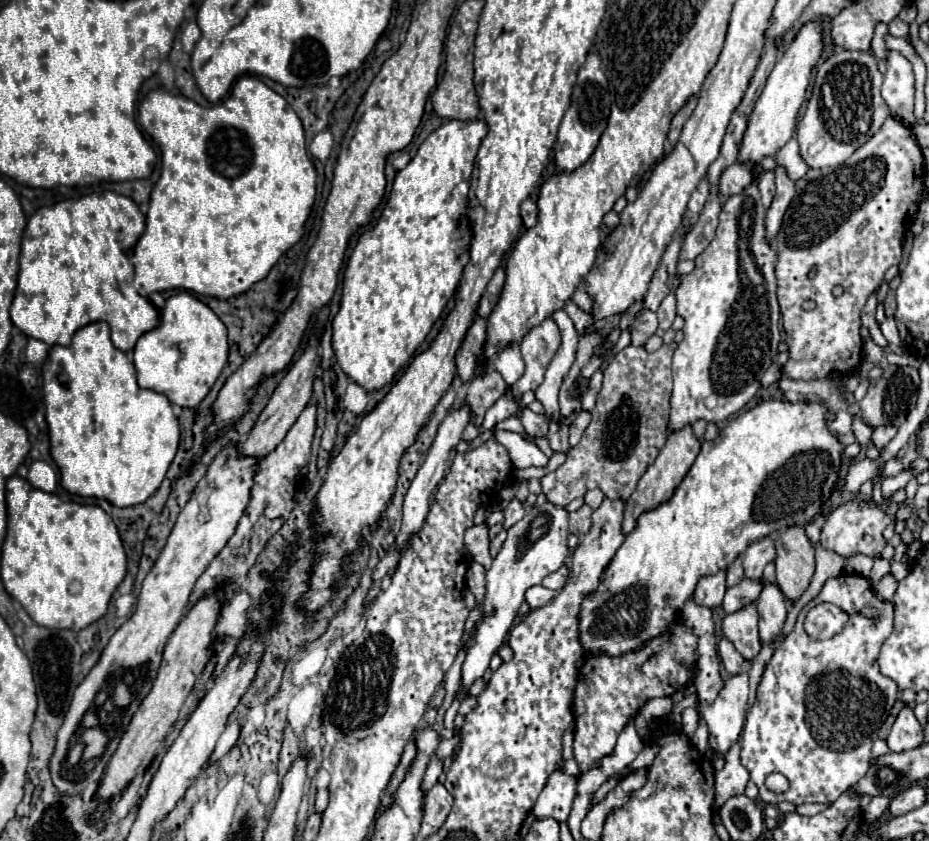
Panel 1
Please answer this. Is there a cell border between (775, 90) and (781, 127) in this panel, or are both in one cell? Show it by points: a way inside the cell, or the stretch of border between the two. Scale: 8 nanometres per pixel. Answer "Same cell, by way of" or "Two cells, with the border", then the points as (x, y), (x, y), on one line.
Same cell, by way of (776, 109)

